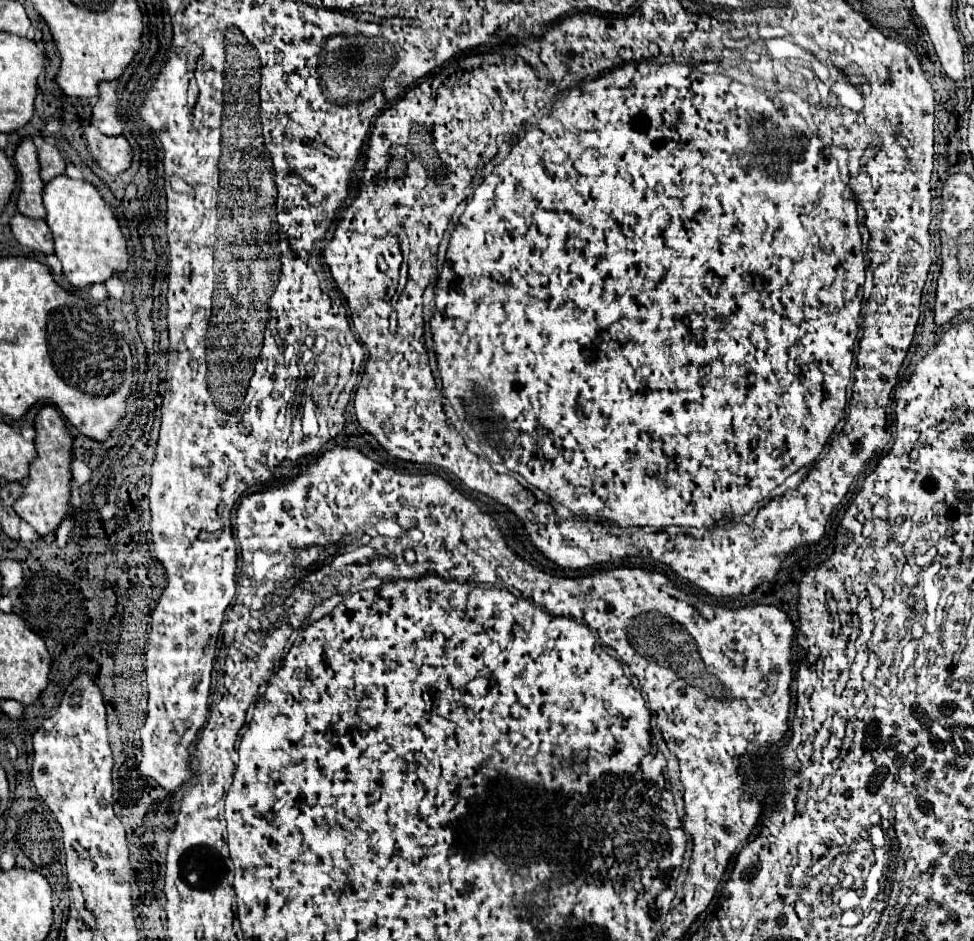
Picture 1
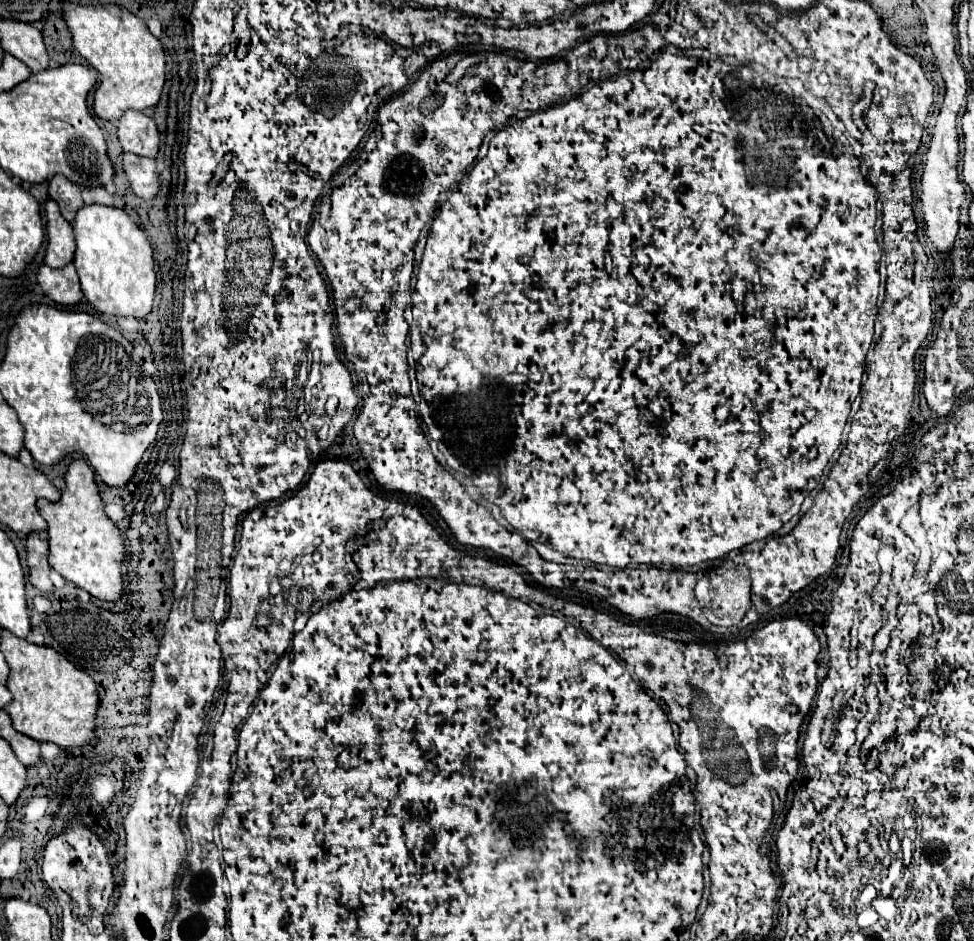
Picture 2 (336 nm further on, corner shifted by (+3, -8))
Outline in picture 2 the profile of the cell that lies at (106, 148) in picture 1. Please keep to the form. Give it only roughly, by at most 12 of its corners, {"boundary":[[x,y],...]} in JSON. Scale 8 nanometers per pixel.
{"boundary":[[125,153],[137,197],[155,199],[161,181],[153,159]]}

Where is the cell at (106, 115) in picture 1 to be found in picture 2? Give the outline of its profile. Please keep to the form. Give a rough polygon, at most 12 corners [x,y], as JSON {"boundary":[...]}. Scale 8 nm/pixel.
{"boundary":[[141,111],[119,119],[125,153],[155,159],[157,123]]}

